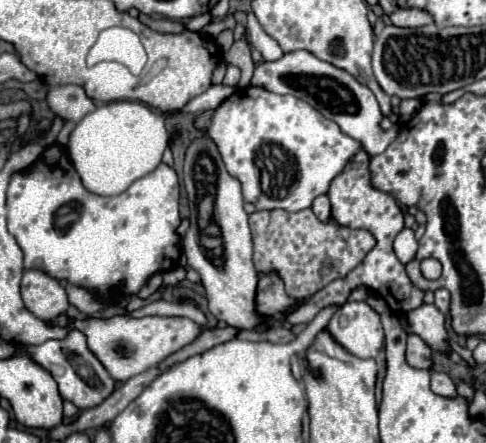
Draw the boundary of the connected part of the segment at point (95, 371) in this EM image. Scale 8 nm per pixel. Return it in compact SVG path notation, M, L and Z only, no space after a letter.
M76 328L70 330L62 340L46 340L44 344L38 346L26 344L24 350L38 366L50 372L50 376L58 384L58 392L62 400L70 400L78 408L94 408L114 392L114 378L110 378L102 362L94 358L94 354L88 350L86 336Z

